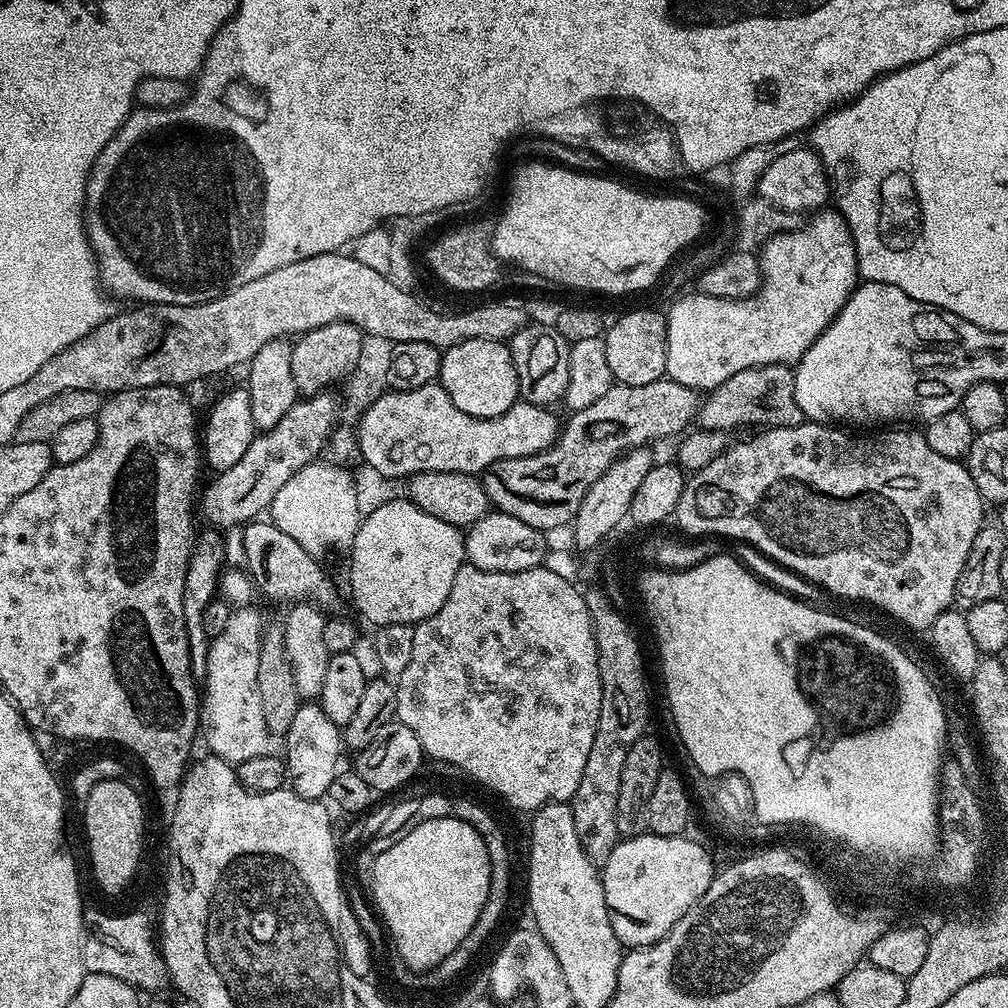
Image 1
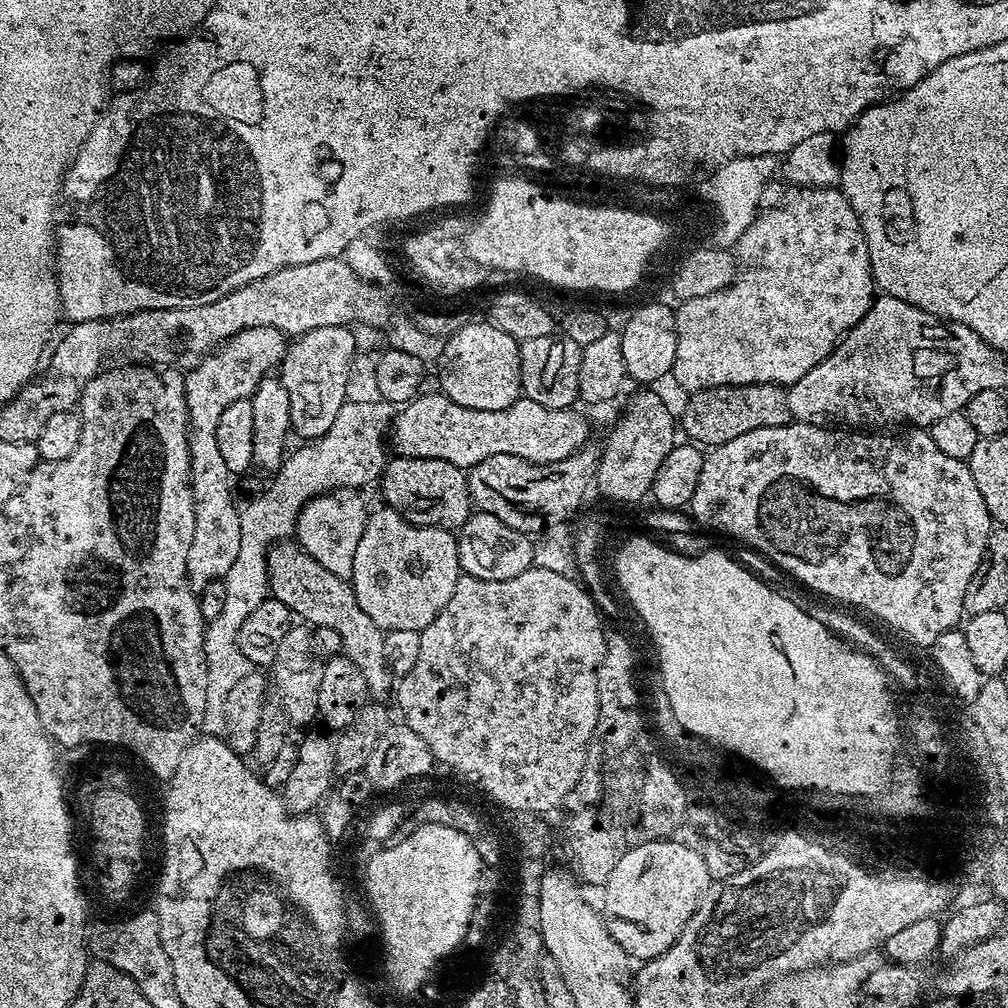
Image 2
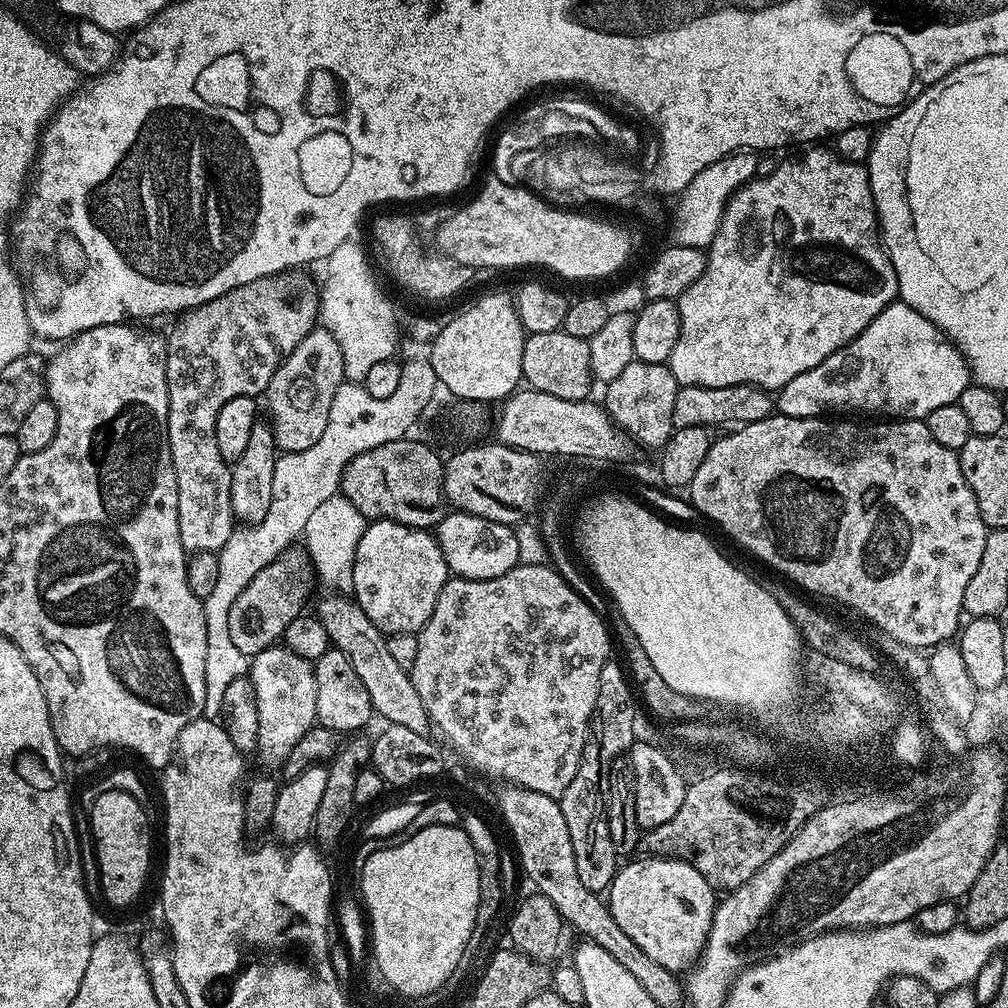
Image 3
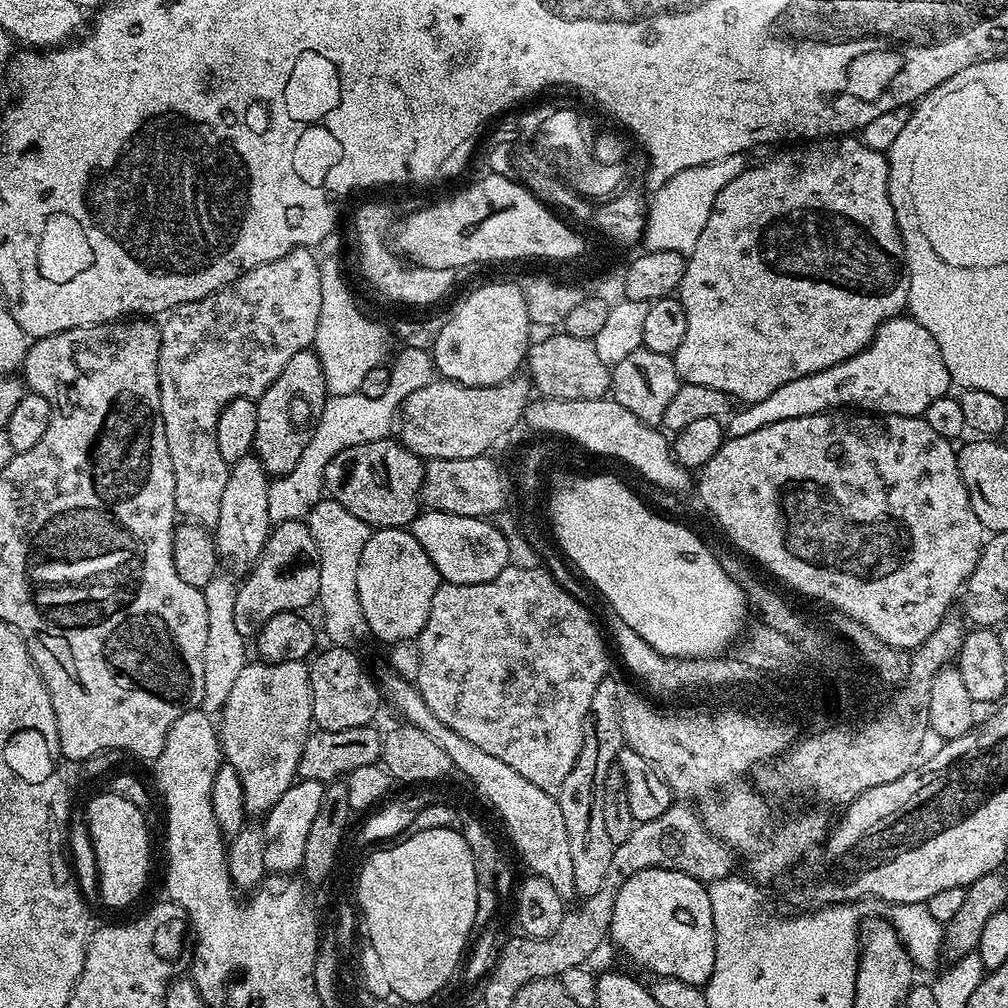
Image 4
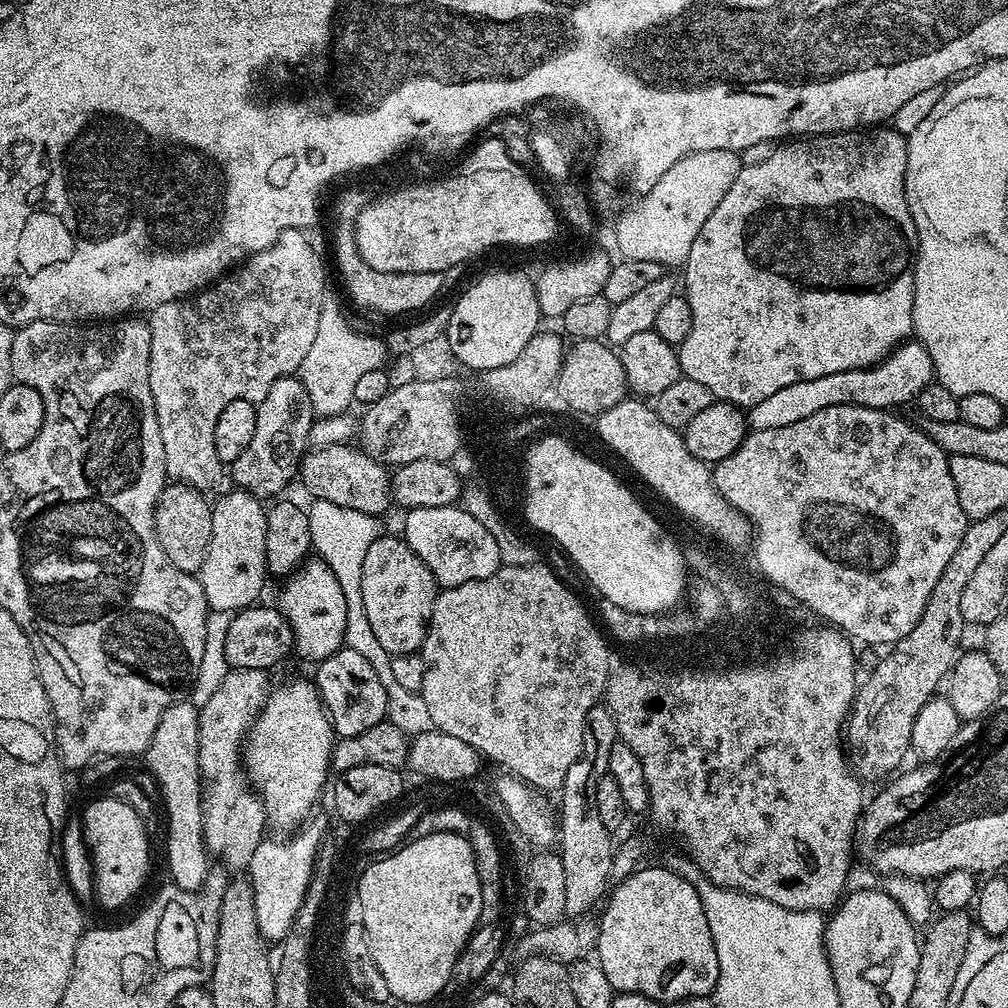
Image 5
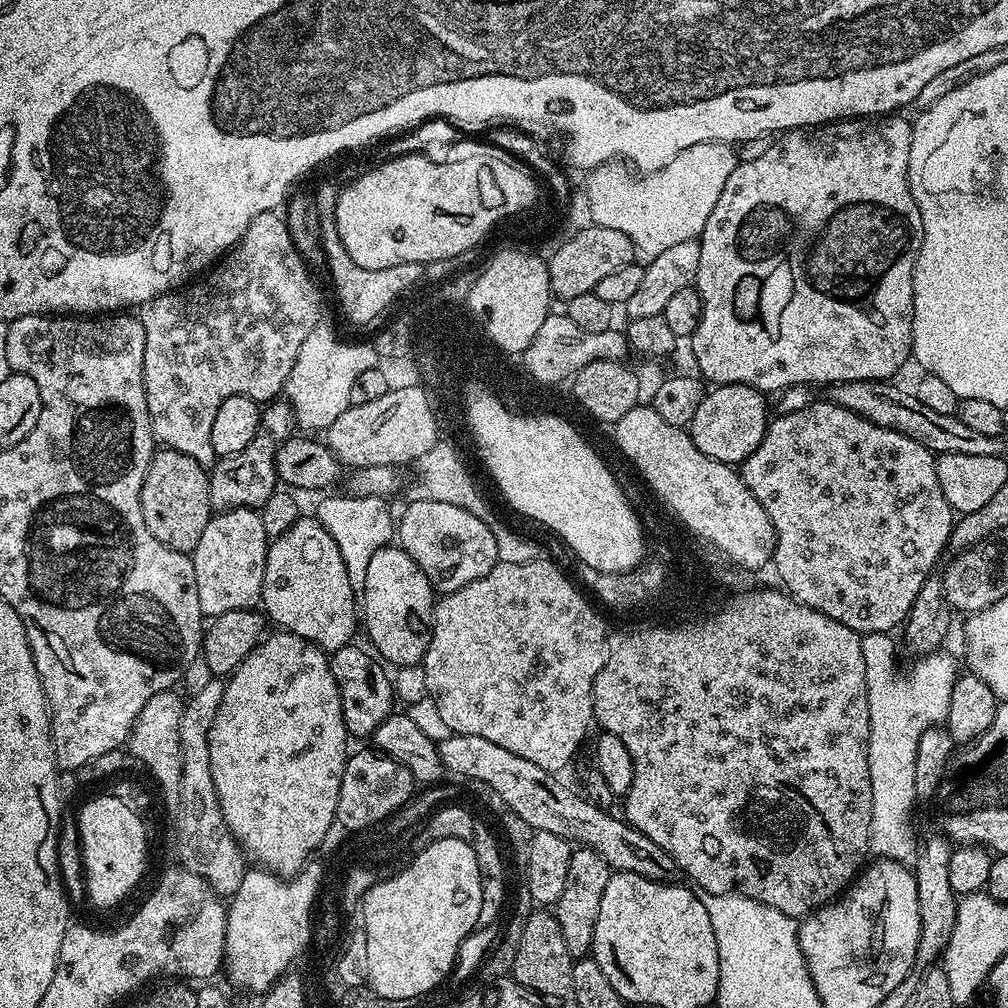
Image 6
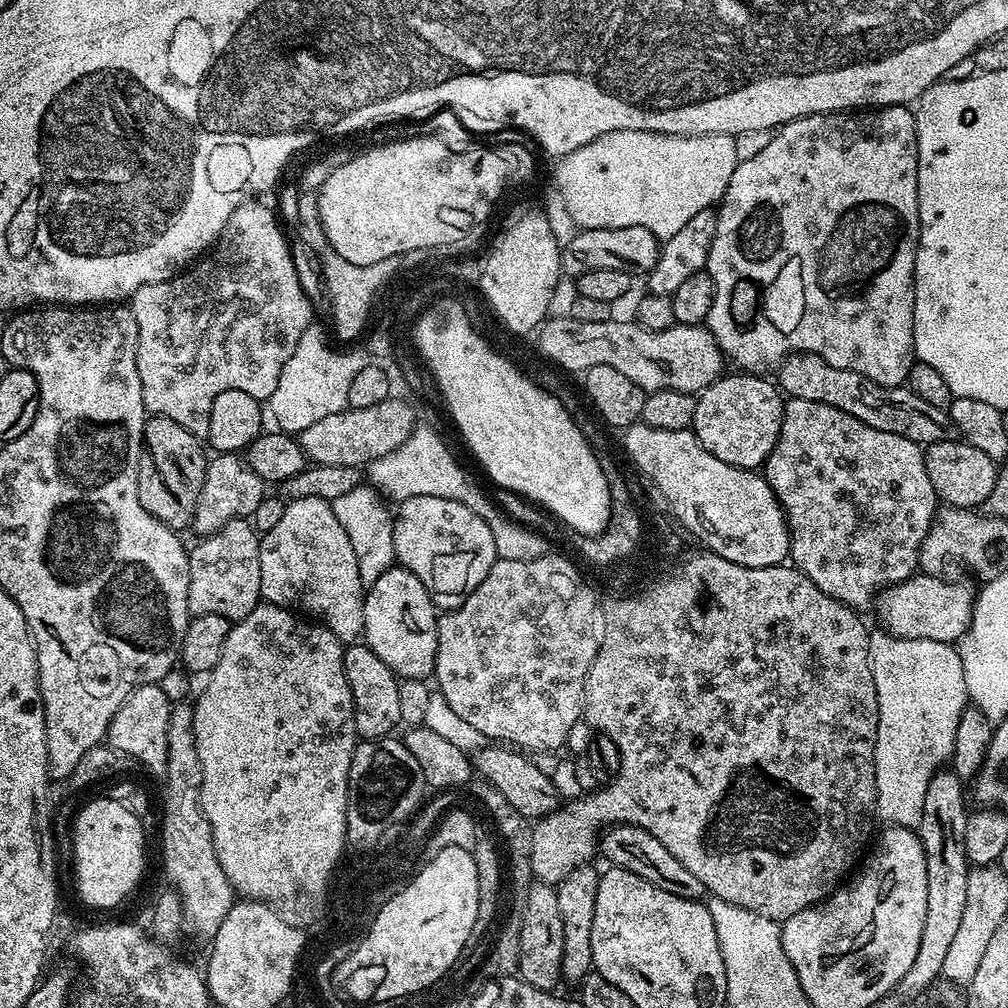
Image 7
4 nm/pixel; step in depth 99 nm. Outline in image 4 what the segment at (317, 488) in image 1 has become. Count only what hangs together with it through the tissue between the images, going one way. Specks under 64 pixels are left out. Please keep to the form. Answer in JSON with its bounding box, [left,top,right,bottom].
[306,498,370,646]

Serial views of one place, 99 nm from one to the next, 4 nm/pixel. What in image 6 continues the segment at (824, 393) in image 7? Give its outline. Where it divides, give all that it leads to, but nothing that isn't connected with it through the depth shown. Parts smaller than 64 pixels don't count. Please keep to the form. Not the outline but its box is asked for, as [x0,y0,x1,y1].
[827,380,1006,455]

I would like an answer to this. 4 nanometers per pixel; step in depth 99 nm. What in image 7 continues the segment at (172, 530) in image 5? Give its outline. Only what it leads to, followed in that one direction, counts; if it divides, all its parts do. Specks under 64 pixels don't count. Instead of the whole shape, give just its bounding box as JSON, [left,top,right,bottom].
[144,415,210,530]

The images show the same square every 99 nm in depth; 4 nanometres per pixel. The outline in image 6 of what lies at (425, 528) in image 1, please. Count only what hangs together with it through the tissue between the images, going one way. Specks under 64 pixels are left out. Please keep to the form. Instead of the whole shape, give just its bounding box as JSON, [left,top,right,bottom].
[362,546,433,666]

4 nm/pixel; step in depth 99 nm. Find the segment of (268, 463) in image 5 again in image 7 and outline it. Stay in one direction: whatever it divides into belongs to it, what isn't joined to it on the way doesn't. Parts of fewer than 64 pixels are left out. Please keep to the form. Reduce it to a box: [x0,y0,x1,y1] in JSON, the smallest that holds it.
[190,454,266,538]

